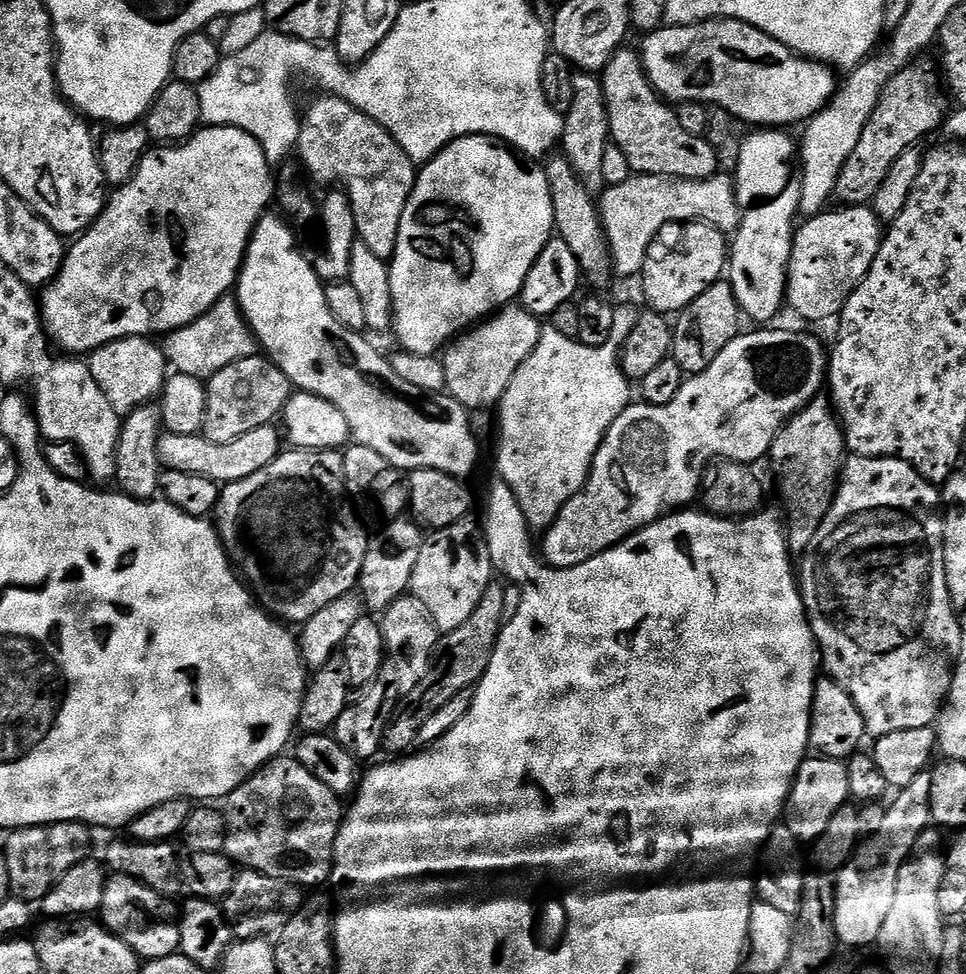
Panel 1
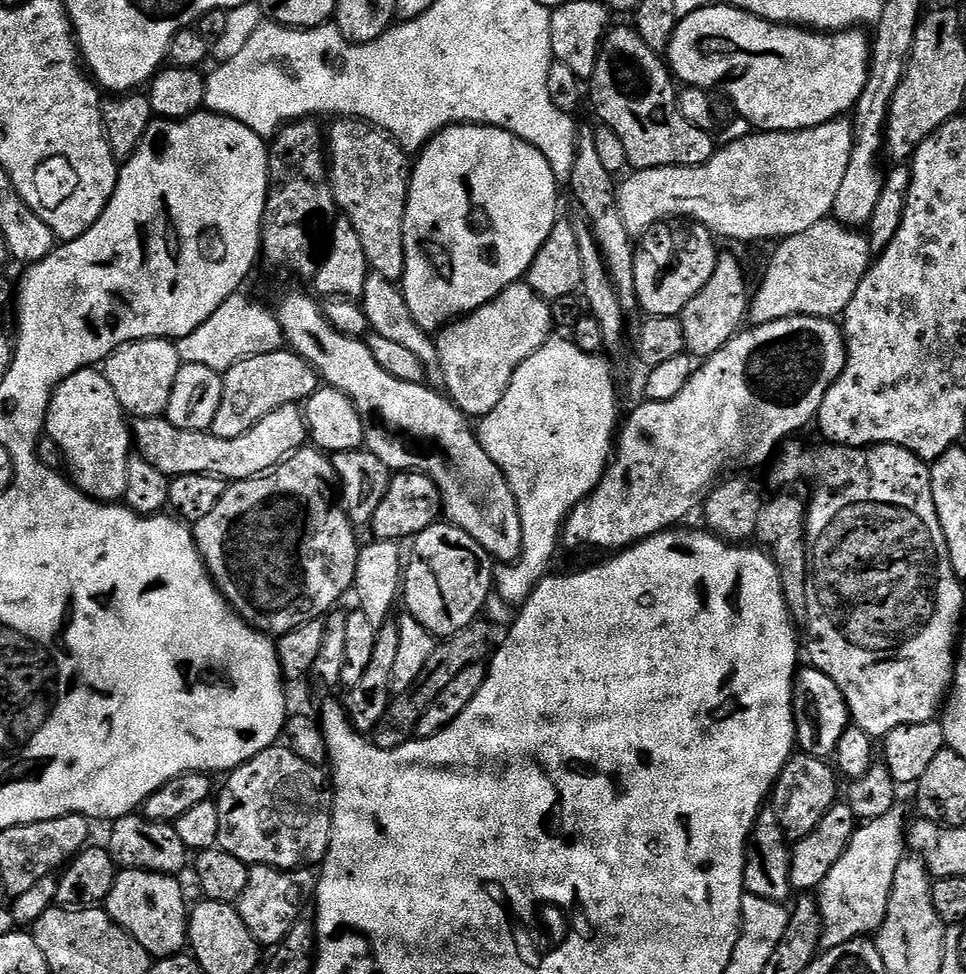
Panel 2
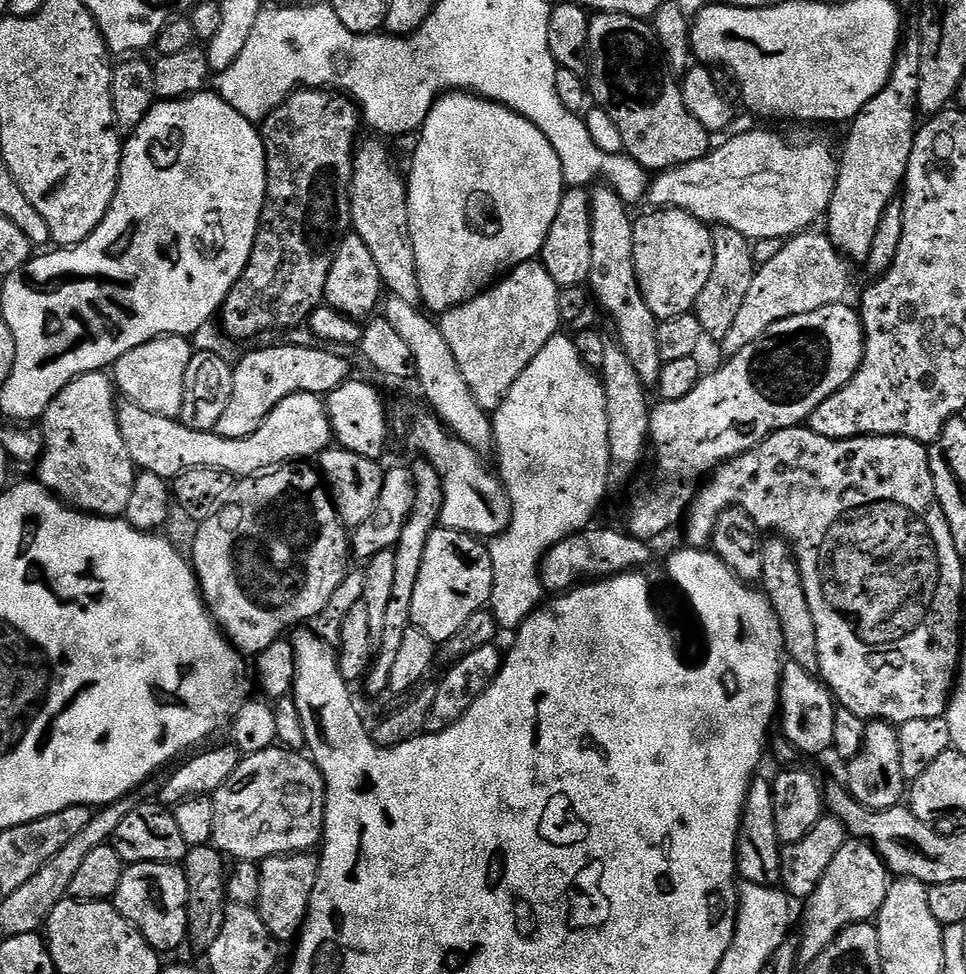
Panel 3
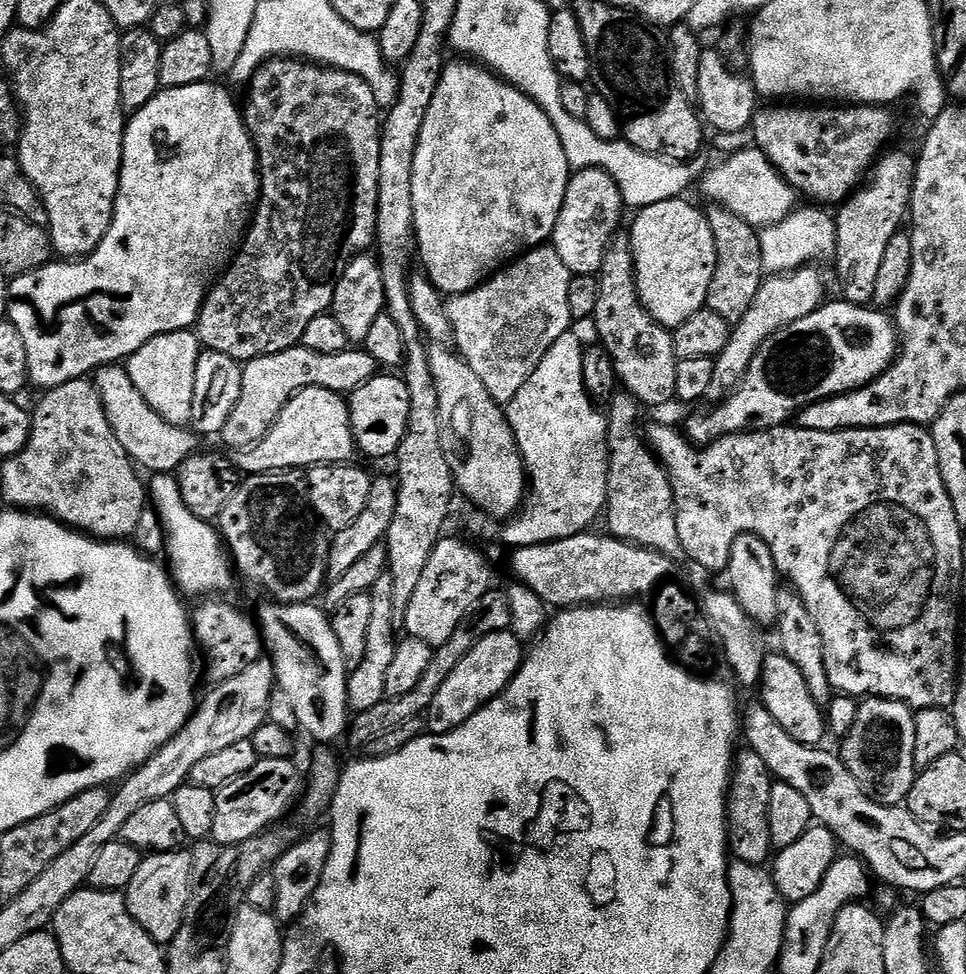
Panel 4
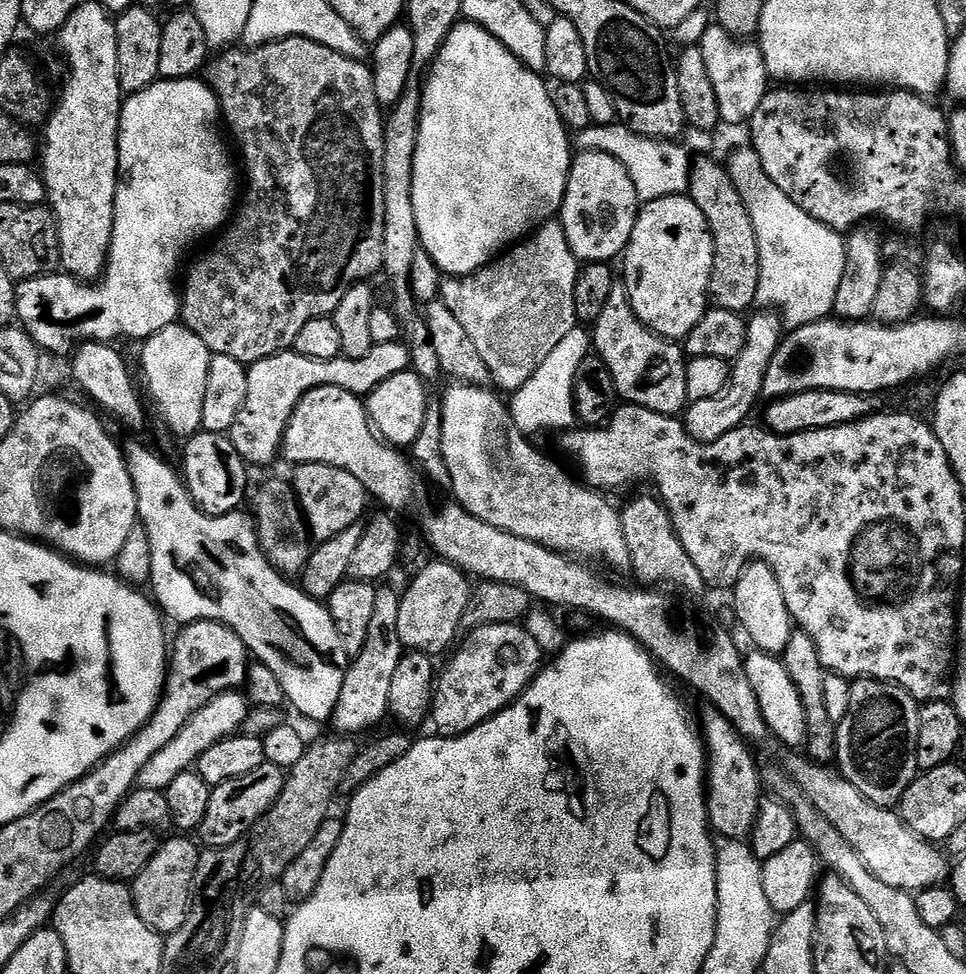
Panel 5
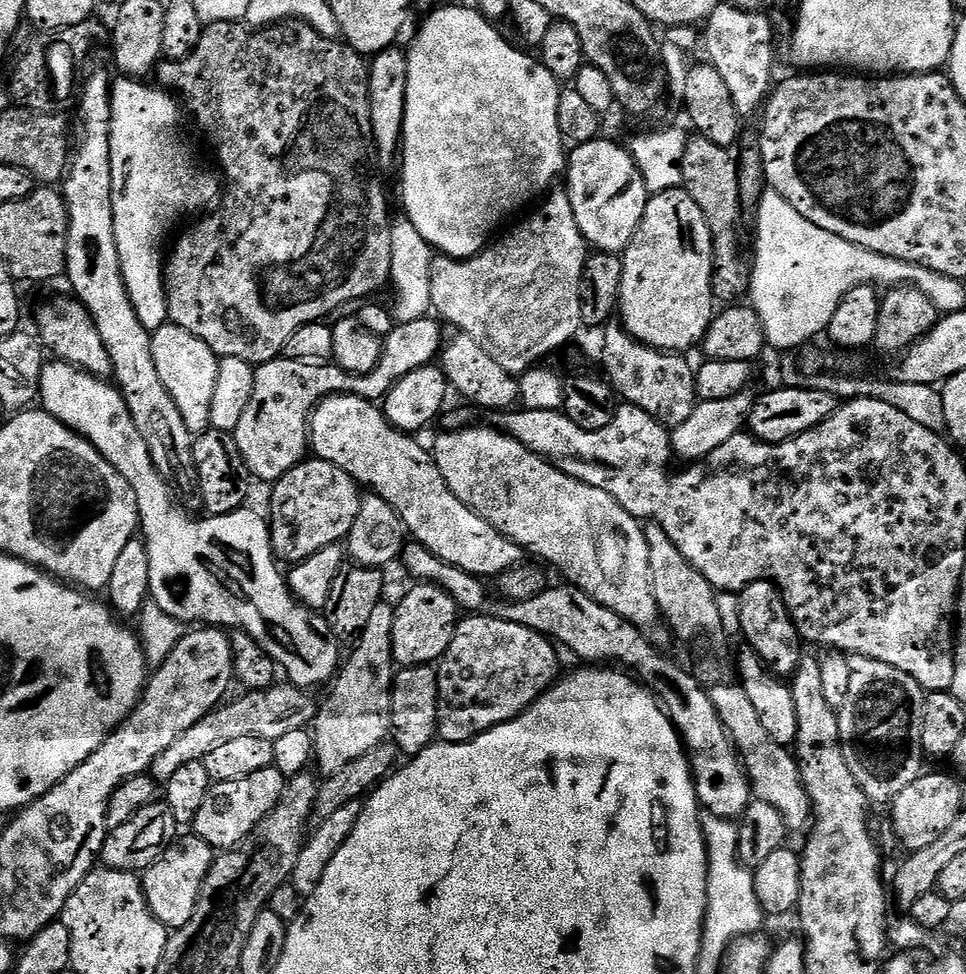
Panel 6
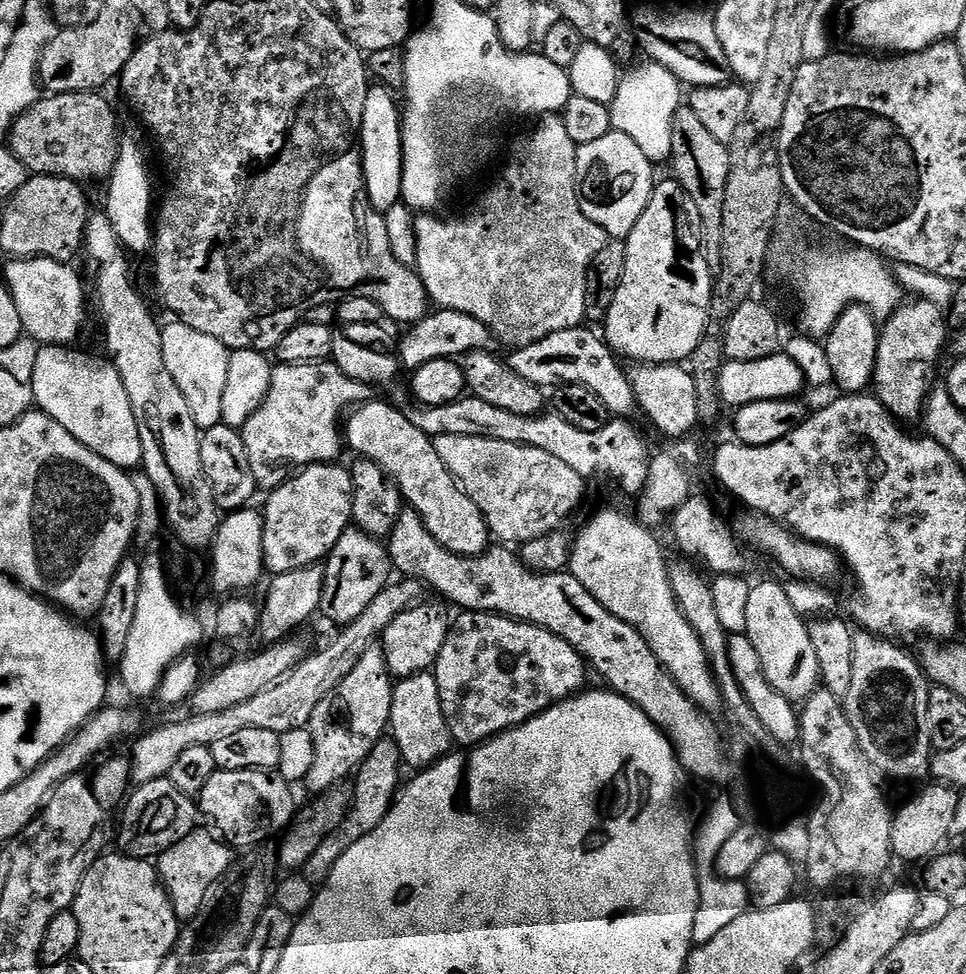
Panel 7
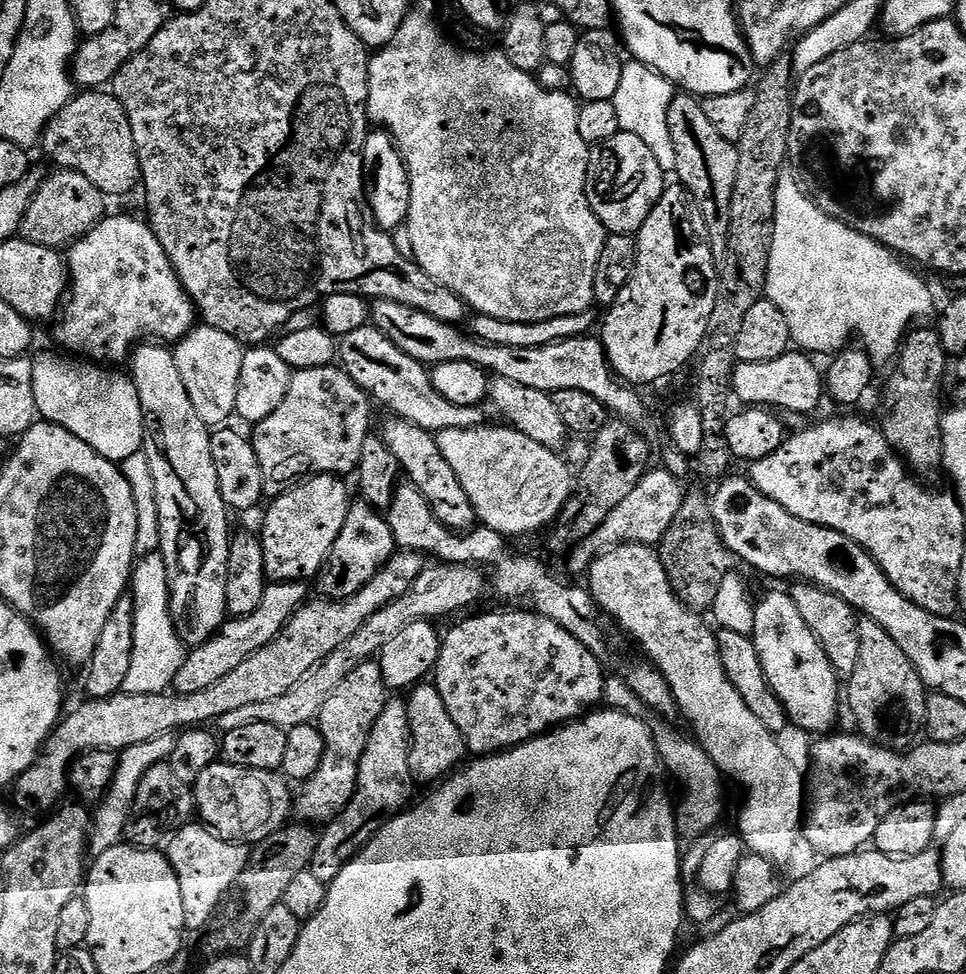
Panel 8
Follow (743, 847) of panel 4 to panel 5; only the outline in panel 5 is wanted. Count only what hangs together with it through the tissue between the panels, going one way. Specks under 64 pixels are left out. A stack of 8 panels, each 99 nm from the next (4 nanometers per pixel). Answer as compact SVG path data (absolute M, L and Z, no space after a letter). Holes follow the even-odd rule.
M705 707L702 739L706 745L706 803L708 823L717 837L747 841L752 835L762 803L762 768L752 757L749 741L722 714L722 710Z

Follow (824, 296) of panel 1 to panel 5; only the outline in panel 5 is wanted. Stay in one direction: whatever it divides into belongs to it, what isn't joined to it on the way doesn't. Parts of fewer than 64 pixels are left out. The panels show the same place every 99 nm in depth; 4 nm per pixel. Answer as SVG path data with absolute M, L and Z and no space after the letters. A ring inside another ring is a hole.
M760 310L757 312L756 317L748 320L746 346L738 354L738 358L731 361L728 387L723 388L714 398L689 403L683 413L684 428L700 444L714 442L727 432L733 432L734 429L741 427L747 421L744 419L751 414L756 399L761 399L764 393L766 370L770 366L770 358L776 352L776 347L780 345L782 339L782 321L775 311Z

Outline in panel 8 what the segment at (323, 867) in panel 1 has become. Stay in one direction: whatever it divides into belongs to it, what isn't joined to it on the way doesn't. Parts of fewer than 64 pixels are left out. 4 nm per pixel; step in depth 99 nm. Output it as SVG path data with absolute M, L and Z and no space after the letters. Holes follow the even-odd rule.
M217 762L198 774L194 785L196 812L199 819L222 839L255 846L289 823L294 812L294 792L288 787L289 781L279 771L250 770Z

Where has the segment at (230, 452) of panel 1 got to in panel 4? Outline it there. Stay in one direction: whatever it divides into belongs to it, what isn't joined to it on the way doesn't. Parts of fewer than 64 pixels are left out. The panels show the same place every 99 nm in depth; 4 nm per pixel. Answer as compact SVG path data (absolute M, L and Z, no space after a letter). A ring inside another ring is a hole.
M123 363L105 364L96 369L94 383L106 410L106 422L110 422L114 438L118 438L122 450L126 450L137 469L145 473L148 471L148 474L172 474L197 451L197 437L188 428L179 428L166 422L162 414L158 414L158 410L154 410L154 406L150 406L142 394L138 394L138 386L134 386ZM317 386L292 396L266 438L253 448L237 451L234 463L241 473L261 476L267 472L307 470L315 464L347 464L357 452L347 399L331 386Z

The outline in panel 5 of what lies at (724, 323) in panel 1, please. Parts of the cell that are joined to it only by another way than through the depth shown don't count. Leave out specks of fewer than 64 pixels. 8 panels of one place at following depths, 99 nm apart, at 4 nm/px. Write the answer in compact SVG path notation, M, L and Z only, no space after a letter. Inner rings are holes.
M696 158L692 161L692 173L688 179L687 195L702 210L702 218L706 218L708 229L714 242L714 266L710 274L710 286L708 287L708 299L711 307L730 310L731 312L747 313L748 307L756 304L759 282L759 252L758 239L754 232L754 223L750 218L750 210L743 204L734 182L730 178L727 167L712 158Z

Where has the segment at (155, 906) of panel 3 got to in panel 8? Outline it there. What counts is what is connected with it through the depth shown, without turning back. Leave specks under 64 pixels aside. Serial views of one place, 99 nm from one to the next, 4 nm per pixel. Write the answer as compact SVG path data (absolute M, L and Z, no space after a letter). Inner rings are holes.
M200 822L185 824L167 841L166 855L170 866L174 866L174 874L178 874L178 886L182 886L184 926L189 933L206 927L224 895L237 887L240 875L248 866L248 853L245 845L222 839Z

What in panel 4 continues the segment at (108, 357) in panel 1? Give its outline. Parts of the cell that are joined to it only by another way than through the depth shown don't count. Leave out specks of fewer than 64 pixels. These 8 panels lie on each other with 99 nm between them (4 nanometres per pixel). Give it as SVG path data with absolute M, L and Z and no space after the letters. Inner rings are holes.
M195 331L171 332L150 338L146 346L142 346L129 356L126 367L134 386L138 386L138 394L162 414L166 422L179 428L188 428L192 423L194 410L194 370L198 370L198 358L202 345Z

